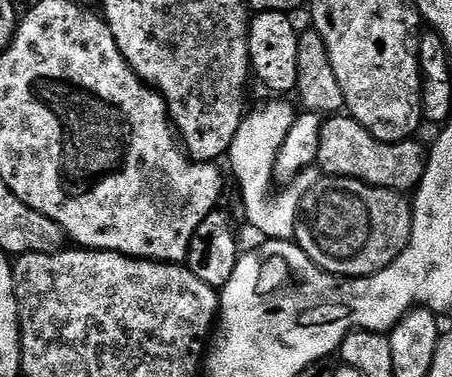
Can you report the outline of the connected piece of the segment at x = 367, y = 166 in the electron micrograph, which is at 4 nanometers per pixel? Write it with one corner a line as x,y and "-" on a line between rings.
332,114
320,125
320,141
315,163
325,177
357,180
375,188
389,190
411,189
419,184
426,159
425,145
415,144
405,138
395,144
384,144
375,140
367,130
347,114

